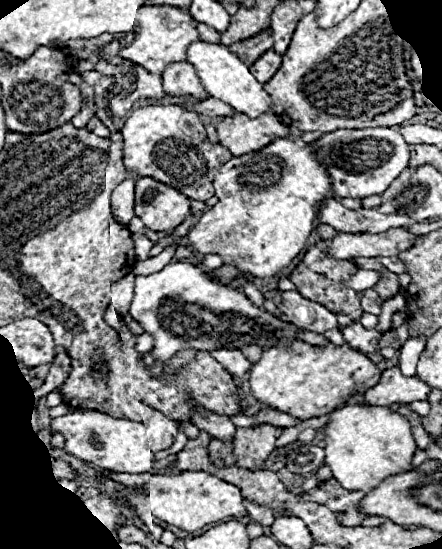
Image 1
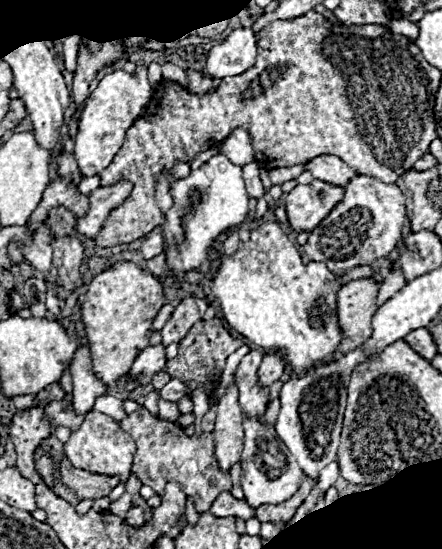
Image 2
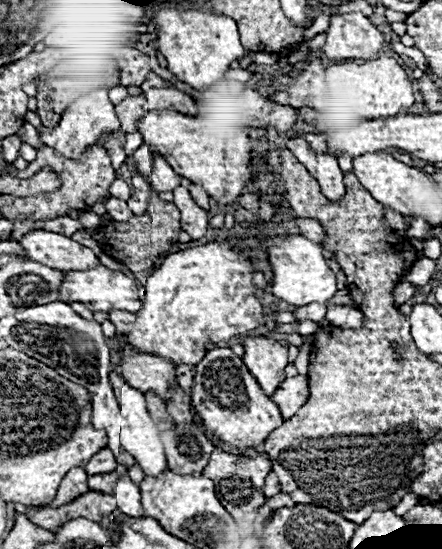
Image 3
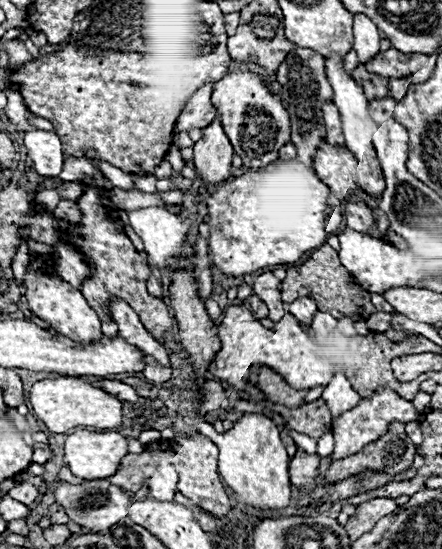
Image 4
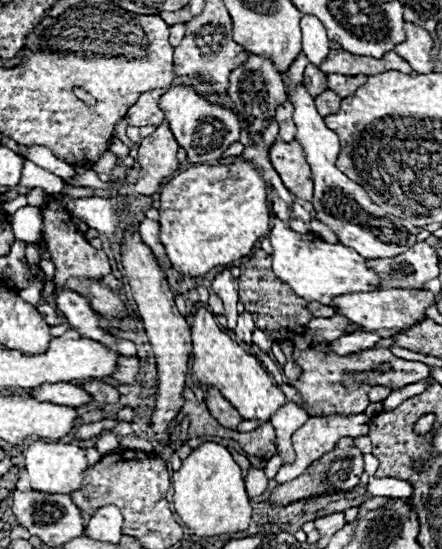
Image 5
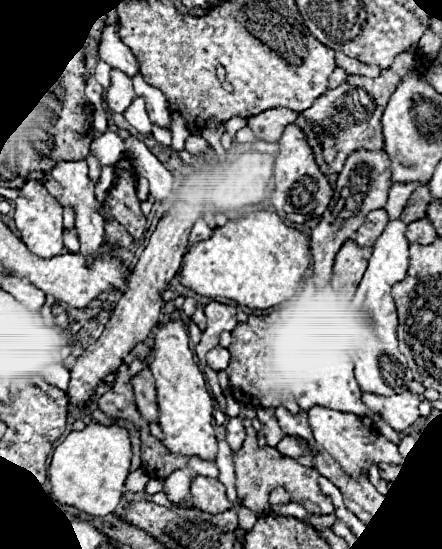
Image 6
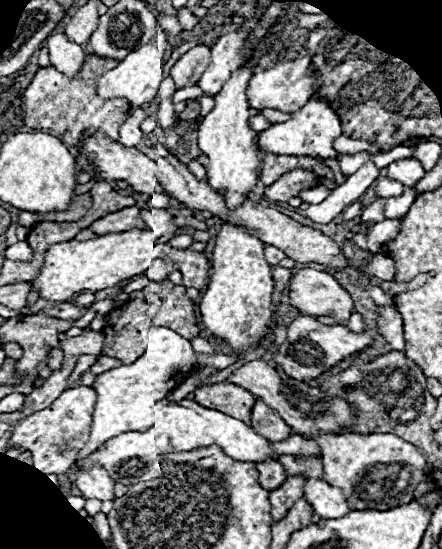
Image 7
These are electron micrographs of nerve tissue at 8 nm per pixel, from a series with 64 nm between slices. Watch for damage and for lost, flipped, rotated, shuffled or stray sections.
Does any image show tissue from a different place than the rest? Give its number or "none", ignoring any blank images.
none

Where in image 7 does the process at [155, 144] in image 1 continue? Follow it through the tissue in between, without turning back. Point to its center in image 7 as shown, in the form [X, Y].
[311, 346]

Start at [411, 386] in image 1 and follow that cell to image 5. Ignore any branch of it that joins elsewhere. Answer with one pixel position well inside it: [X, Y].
[219, 409]

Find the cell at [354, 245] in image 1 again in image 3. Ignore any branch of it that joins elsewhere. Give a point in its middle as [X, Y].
[57, 251]

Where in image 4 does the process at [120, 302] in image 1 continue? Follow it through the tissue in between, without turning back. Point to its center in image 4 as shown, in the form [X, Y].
[120, 179]

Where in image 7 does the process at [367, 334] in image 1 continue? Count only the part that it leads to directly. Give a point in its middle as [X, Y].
[159, 269]

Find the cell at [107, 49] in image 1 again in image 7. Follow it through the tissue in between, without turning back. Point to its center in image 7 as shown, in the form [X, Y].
[379, 472]

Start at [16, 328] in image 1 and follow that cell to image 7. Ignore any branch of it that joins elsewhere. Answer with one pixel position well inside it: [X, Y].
[408, 172]

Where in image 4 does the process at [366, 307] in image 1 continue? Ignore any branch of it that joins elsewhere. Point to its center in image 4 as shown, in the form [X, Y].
[346, 326]

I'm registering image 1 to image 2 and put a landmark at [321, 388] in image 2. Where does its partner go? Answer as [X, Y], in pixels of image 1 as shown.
[331, 156]

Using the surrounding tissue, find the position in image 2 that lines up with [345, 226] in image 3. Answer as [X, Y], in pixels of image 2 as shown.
[155, 165]

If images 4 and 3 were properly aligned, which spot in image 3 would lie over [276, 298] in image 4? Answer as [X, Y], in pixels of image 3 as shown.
[183, 212]

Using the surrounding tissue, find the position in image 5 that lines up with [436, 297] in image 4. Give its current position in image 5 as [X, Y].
[380, 299]

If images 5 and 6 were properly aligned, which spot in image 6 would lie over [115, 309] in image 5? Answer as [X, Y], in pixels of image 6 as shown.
[115, 262]

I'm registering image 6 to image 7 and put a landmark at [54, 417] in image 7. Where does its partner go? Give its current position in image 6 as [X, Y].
[344, 449]

